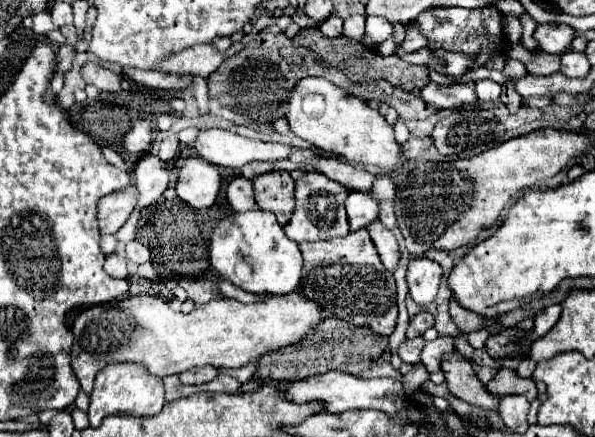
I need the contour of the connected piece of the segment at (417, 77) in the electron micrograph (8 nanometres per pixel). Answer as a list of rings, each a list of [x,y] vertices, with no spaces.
[[[303,28],[299,30],[299,34],[293,40],[297,46],[305,46],[309,50],[313,50],[315,54],[319,54],[327,64],[339,68],[351,82],[369,82],[369,80],[387,80],[391,82],[395,88],[401,90],[415,90],[415,88],[423,88],[429,84],[429,68],[427,66],[415,66],[415,64],[407,64],[405,60],[397,58],[397,56],[381,56],[375,50],[367,48],[365,44],[347,38],[347,36],[337,36],[337,38],[325,38],[319,28]]]

